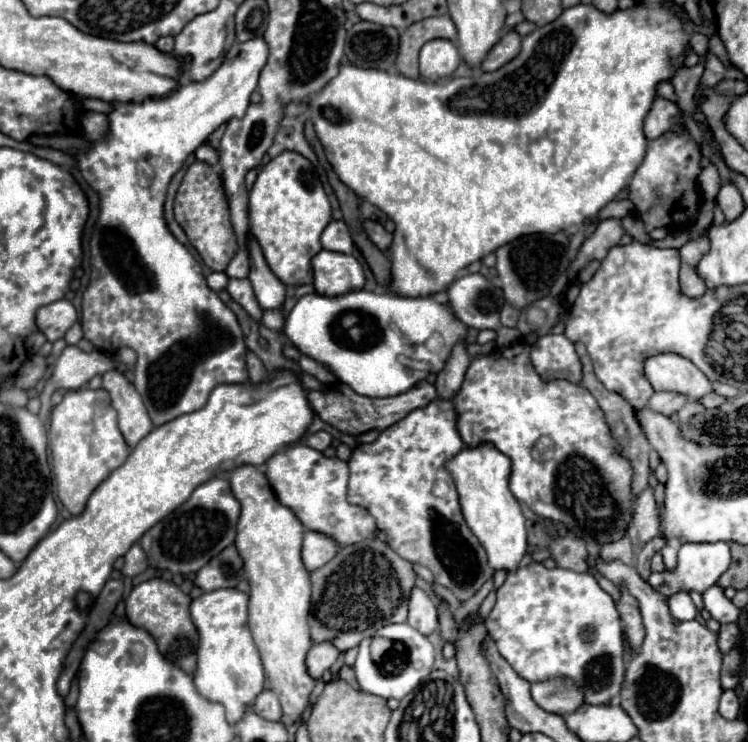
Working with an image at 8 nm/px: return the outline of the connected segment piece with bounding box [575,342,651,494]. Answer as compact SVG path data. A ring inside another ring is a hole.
M577 342L575 348L577 348L579 360L581 360L581 364L583 364L583 380L581 380L581 384L595 396L597 404L601 406L601 410L603 410L605 416L607 416L607 424L609 424L613 436L619 440L621 452L633 462L633 468L635 468L635 474L633 474L633 492L635 492L635 494L641 494L641 490L647 486L647 478L649 478L649 450L651 450L651 446L649 446L647 438L643 438L643 432L639 430L639 422L635 422L635 412L633 412L633 408L629 406L629 402L623 400L619 394L605 390L605 386L597 380L597 376L595 376L595 372L593 372L593 366L591 366L591 360L589 360L589 354L587 354L585 346L583 346L581 342Z

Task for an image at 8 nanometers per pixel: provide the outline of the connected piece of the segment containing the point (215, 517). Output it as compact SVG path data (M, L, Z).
M217 476L201 484L185 504L181 504L175 512L171 512L169 518L155 524L141 538L141 546L147 554L149 566L183 576L201 570L215 554L219 554L235 540L239 510L241 504L233 496L231 486L225 478Z

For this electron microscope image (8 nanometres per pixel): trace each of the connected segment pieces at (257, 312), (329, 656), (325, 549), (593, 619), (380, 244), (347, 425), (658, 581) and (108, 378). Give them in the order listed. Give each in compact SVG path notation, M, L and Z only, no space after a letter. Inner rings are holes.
M231 278L229 284L227 284L227 292L231 294L233 300L237 300L247 310L249 316L253 316L255 320L261 320L263 310L259 308L259 304L255 300L255 294L253 294L253 288L251 288L251 282L247 278L243 278L243 280Z
M331 642L313 644L313 648L307 654L309 674L313 678L319 678L327 668L331 668L331 664L337 660L337 656L339 656L339 650L335 650L335 646L331 646Z
M305 532L303 540L303 562L309 572L327 564L339 552L339 544L333 538L327 538L319 532Z
M531 562L519 570L509 572L503 586L497 588L497 602L487 616L485 626L491 638L497 642L499 654L521 678L529 682L541 682L553 676L567 676L583 690L587 704L607 704L619 696L625 674L621 616L613 598L589 572L577 574L573 570L545 568L539 562Z
M363 220L363 230L367 232L367 238L369 238L379 250L385 250L385 248L391 246L391 234L389 234L379 222Z
M419 382L417 386L413 386L411 390L407 390L405 394L399 396L391 396L391 398L369 398L369 396L361 396L355 394L349 386L345 384L337 384L333 390L329 392L309 392L309 402L313 406L313 410L317 412L317 416L321 420L325 420L327 424L339 428L341 432L347 434L363 434L369 430L385 430L387 426L393 426L395 422L403 420L409 412L429 406L433 400L437 398L435 394L435 386L429 382ZM357 400L357 404L355 404Z
M713 542L713 544L681 544L679 548L679 560L673 570L663 570L659 574L649 576L649 584L661 592L663 596L673 596L677 592L699 592L703 594L707 588L717 584L719 576L729 568L731 564L731 554L729 554L729 544L727 542Z
M109 370L103 374L103 388L111 394L113 408L119 416L121 434L125 436L127 444L135 448L139 440L143 440L153 430L147 408L143 406L143 398L139 398L139 392L125 378L125 374L117 370Z

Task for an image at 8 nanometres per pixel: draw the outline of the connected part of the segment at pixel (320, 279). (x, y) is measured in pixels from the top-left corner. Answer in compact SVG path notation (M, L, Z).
M321 250L313 260L313 286L319 294L335 298L351 290L361 290L365 284L365 274L361 264L349 256L331 250Z

